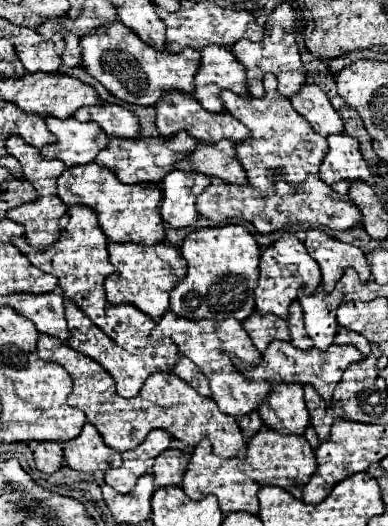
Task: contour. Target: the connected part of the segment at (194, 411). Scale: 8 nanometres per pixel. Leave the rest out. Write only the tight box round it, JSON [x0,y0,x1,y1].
[38,334,246,458]

